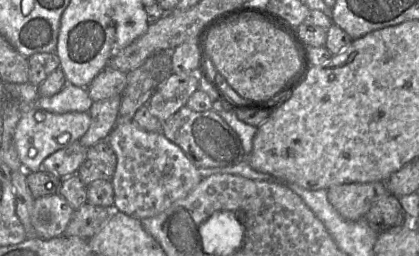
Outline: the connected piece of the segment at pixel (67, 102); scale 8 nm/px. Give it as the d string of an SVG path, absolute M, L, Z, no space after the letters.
M66 84L60 92L51 97L39 96L34 105L52 113L88 112L93 100L87 88Z

